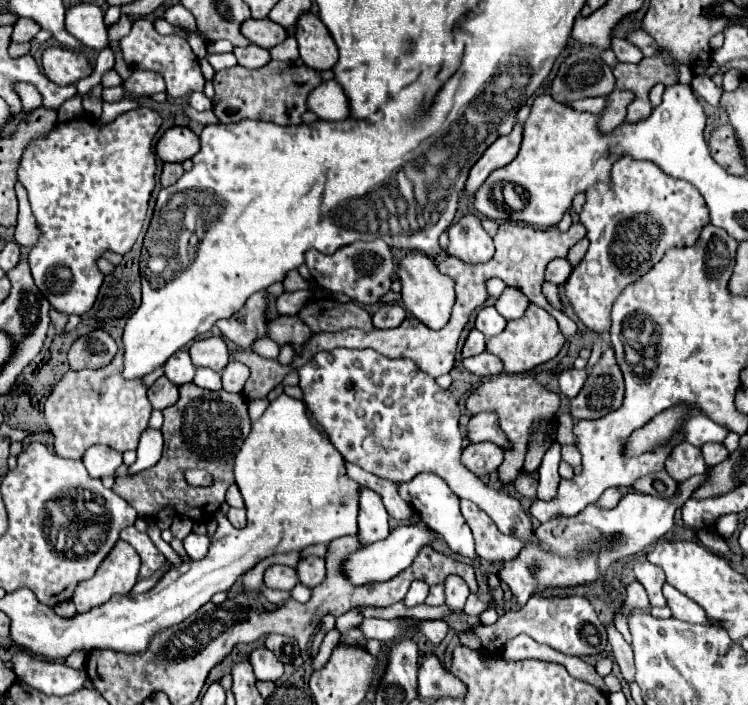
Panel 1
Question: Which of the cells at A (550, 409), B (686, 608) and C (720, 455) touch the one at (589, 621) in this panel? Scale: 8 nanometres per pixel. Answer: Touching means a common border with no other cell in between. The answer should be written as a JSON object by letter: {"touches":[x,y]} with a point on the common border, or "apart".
{"A":"apart","B":"apart","C":"apart"}

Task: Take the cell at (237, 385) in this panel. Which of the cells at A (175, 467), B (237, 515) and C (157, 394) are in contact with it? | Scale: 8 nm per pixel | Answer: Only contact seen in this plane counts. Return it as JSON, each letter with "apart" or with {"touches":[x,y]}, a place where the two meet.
{"A":{"touches":[231,392]},"B":"apart","C":"apart"}

